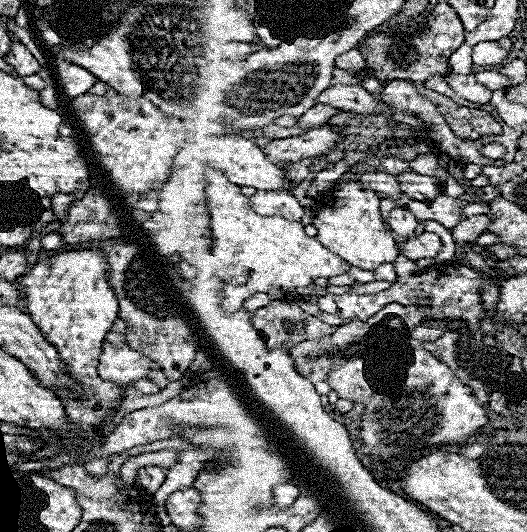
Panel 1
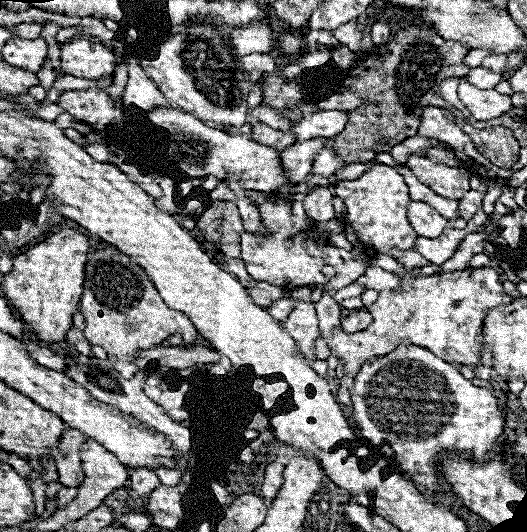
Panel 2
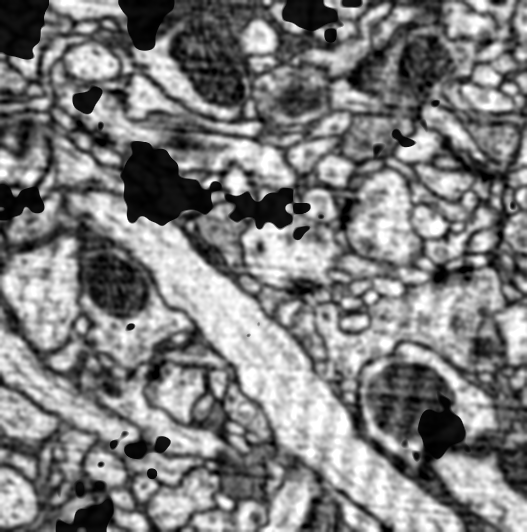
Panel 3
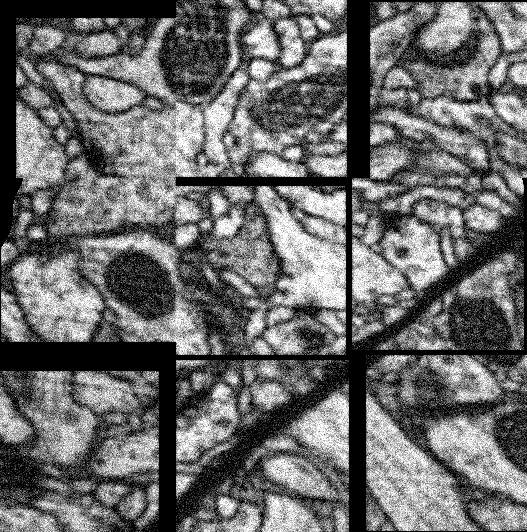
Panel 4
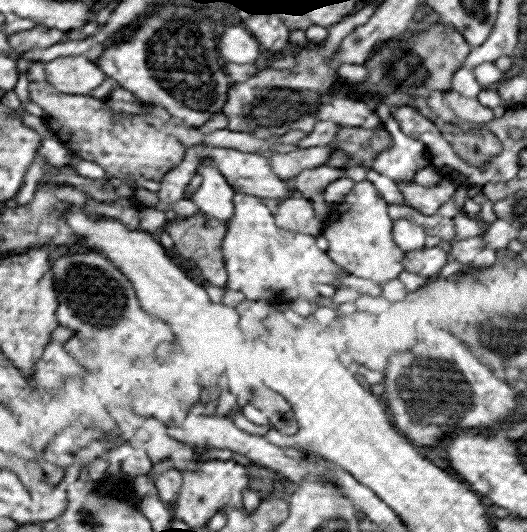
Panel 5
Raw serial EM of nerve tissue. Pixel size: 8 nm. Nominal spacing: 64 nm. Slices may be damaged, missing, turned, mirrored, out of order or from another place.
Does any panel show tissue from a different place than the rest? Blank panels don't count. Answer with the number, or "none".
none

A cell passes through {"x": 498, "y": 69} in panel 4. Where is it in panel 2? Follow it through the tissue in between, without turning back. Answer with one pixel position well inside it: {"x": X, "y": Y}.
{"x": 479, "y": 77}

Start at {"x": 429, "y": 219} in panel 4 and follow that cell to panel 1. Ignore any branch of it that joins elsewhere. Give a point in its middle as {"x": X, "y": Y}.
{"x": 384, "y": 184}

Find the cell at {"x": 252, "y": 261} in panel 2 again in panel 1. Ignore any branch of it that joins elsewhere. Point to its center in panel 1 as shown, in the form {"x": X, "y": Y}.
{"x": 271, "y": 250}

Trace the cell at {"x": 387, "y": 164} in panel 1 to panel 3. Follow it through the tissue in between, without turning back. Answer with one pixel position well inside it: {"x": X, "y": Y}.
{"x": 421, "y": 148}

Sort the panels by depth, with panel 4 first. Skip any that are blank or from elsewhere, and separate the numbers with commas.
4, 1, 5, 3, 2

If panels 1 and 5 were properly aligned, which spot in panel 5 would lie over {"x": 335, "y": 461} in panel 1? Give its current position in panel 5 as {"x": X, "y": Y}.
{"x": 377, "y": 429}

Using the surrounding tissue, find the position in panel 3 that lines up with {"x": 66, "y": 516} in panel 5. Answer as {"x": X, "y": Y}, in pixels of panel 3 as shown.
{"x": 43, "y": 526}

